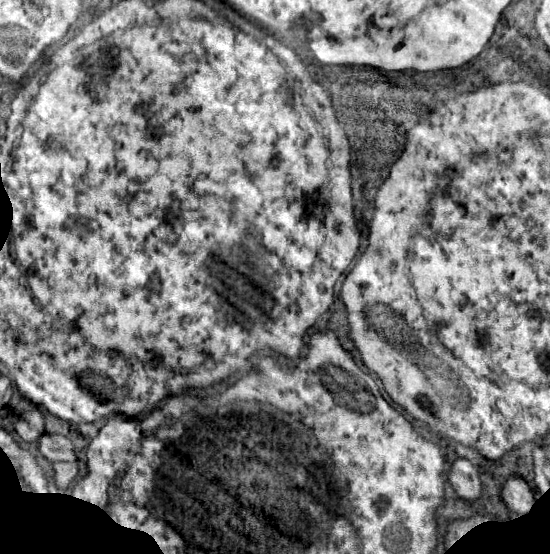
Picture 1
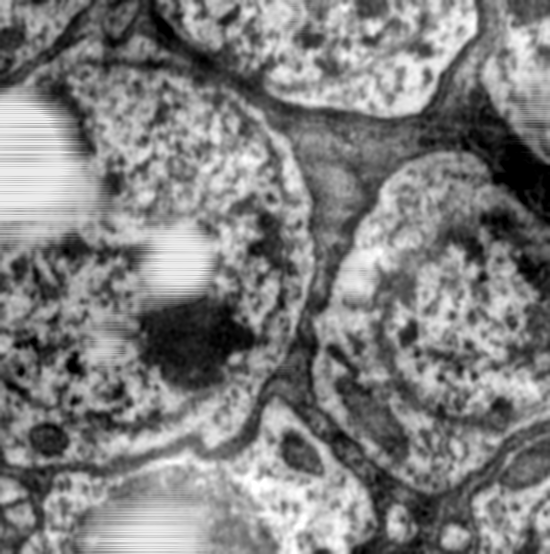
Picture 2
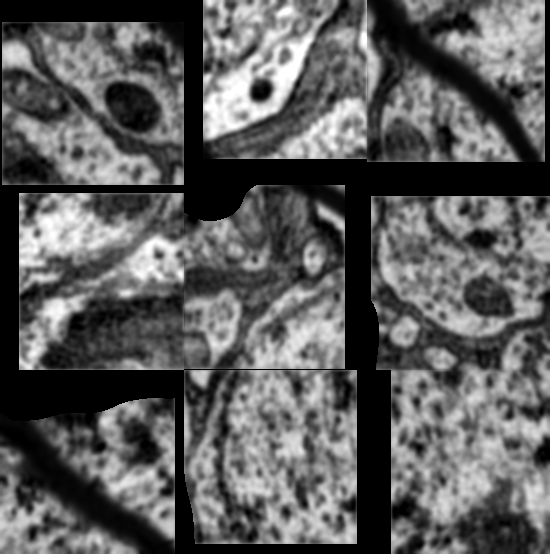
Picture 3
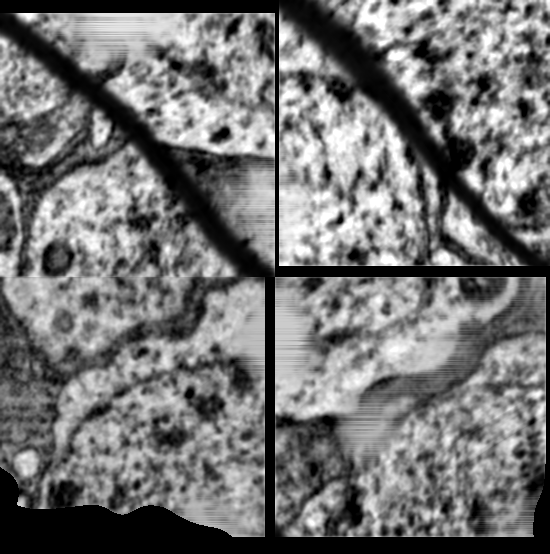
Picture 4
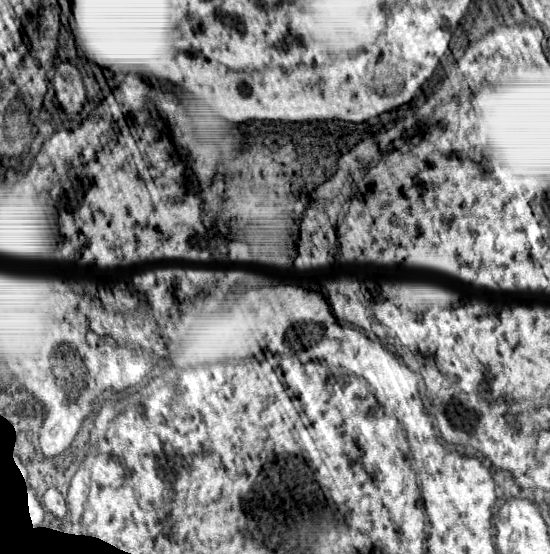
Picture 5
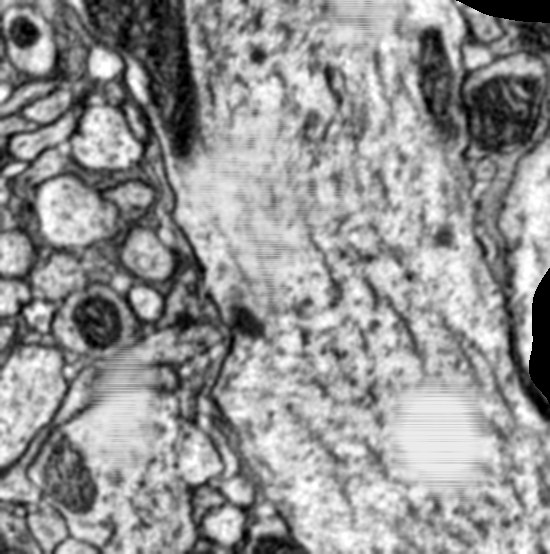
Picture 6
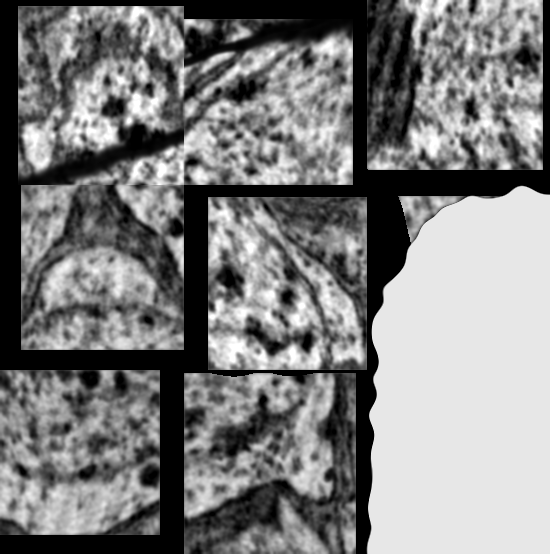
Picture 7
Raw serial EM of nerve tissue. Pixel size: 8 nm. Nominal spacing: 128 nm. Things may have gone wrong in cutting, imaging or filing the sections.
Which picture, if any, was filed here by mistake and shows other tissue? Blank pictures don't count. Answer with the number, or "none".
6

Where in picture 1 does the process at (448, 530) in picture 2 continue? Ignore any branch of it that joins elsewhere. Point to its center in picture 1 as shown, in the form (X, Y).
(518, 497)

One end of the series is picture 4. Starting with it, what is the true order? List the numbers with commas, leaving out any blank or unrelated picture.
4, 7, 5, 3, 1, 2

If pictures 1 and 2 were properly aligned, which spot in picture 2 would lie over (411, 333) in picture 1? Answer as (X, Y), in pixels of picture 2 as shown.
(357, 392)

